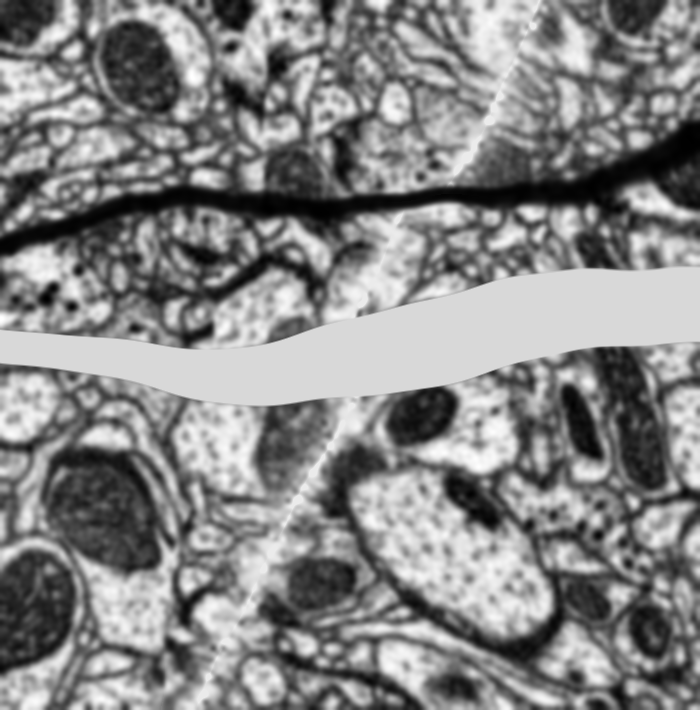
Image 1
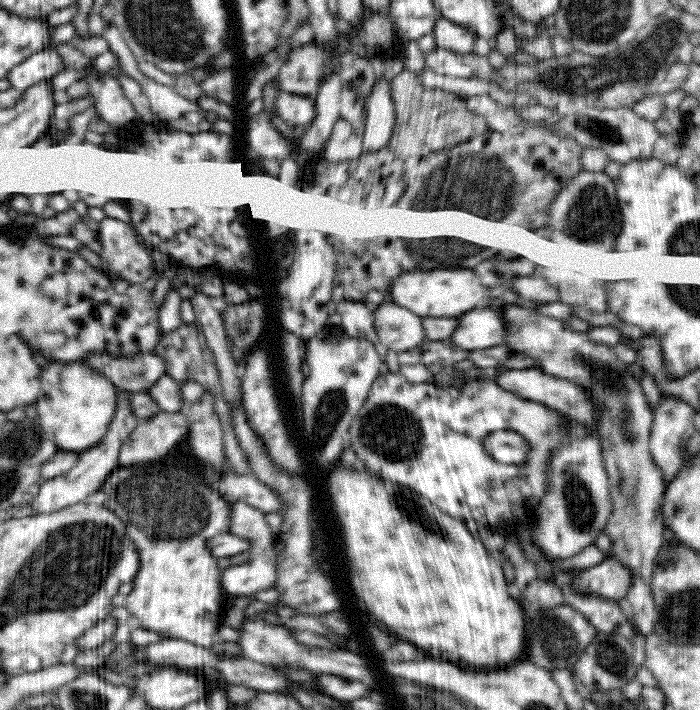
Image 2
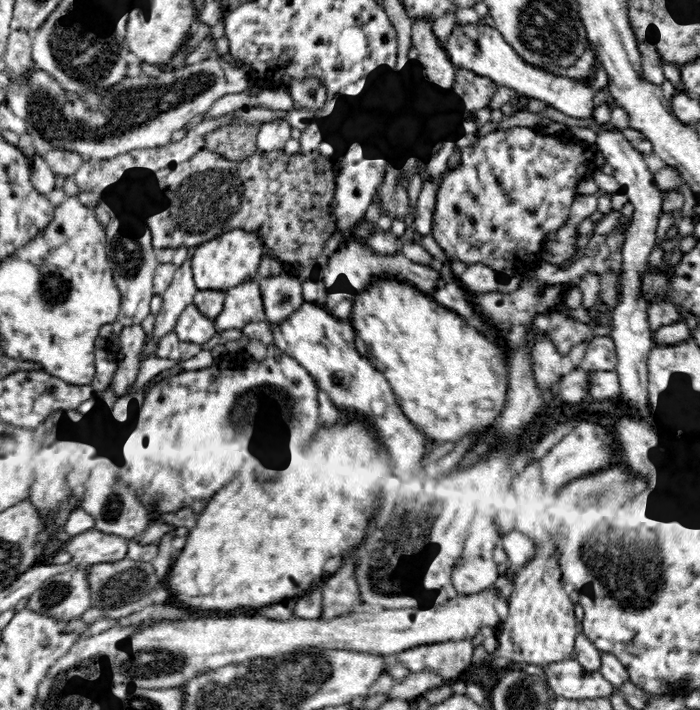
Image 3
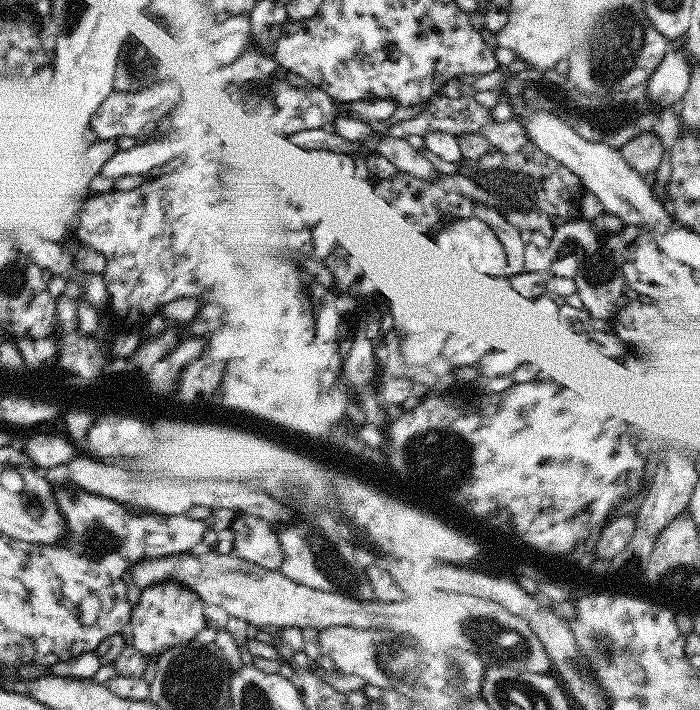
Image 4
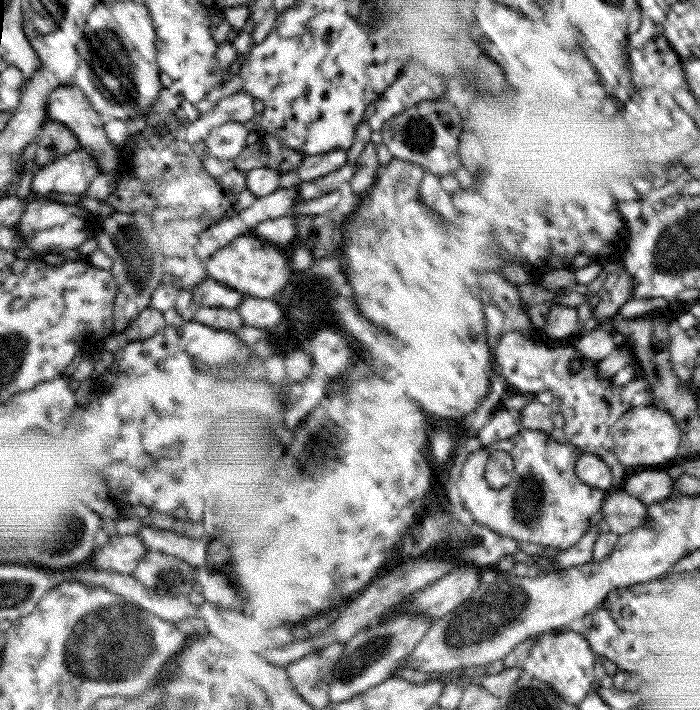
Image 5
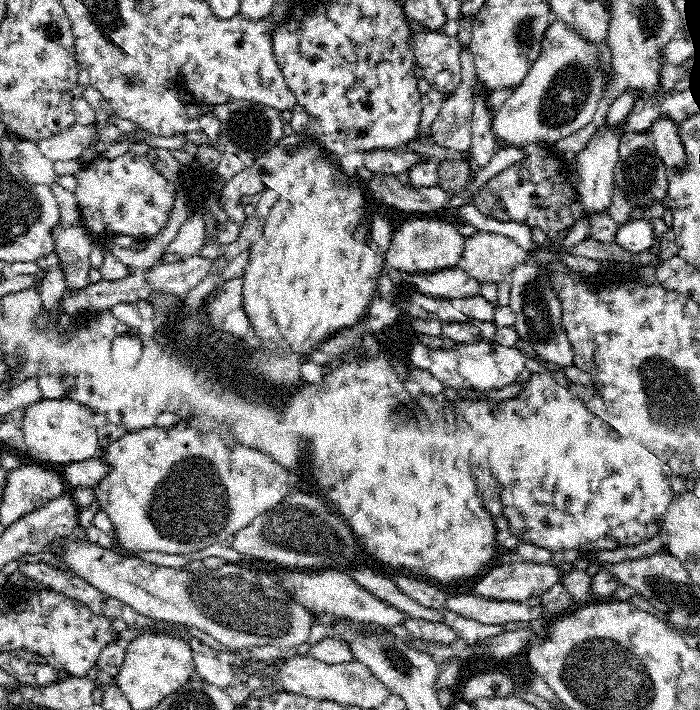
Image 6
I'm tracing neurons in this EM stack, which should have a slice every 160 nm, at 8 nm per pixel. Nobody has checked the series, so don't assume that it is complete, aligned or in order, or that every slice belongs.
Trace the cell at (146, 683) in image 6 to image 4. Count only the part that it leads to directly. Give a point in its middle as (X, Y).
(168, 615)

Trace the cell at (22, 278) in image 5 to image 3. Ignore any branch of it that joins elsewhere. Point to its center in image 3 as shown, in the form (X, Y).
(25, 398)

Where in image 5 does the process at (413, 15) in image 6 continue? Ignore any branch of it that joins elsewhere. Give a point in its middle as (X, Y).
(262, 13)

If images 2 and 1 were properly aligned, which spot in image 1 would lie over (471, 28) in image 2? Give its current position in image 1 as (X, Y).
(495, 49)

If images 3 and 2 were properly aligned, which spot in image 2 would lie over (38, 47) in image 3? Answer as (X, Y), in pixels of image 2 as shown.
(639, 20)

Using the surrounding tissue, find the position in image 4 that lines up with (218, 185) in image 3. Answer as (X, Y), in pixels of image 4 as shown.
(488, 176)

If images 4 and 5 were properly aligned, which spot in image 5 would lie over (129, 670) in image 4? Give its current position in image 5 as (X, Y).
(592, 694)

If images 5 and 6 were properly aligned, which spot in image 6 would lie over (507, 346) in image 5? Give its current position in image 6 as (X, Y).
(210, 331)

